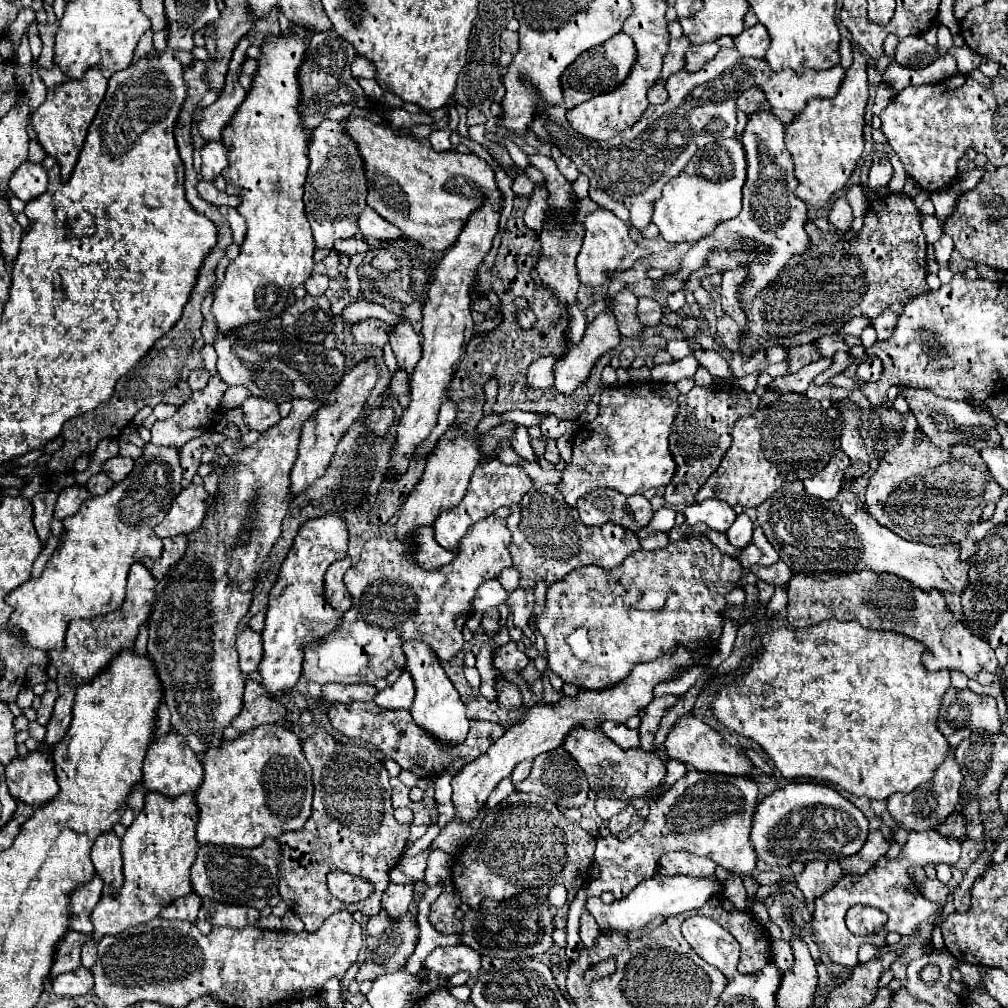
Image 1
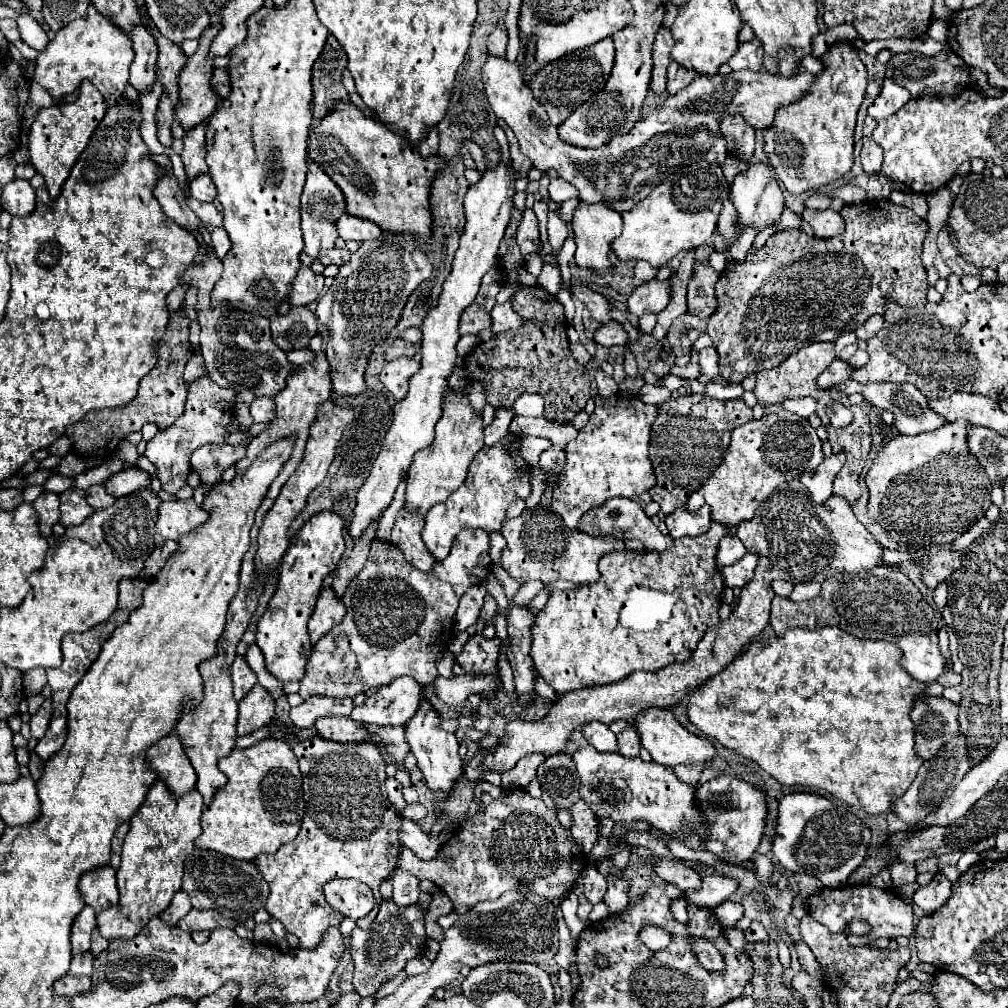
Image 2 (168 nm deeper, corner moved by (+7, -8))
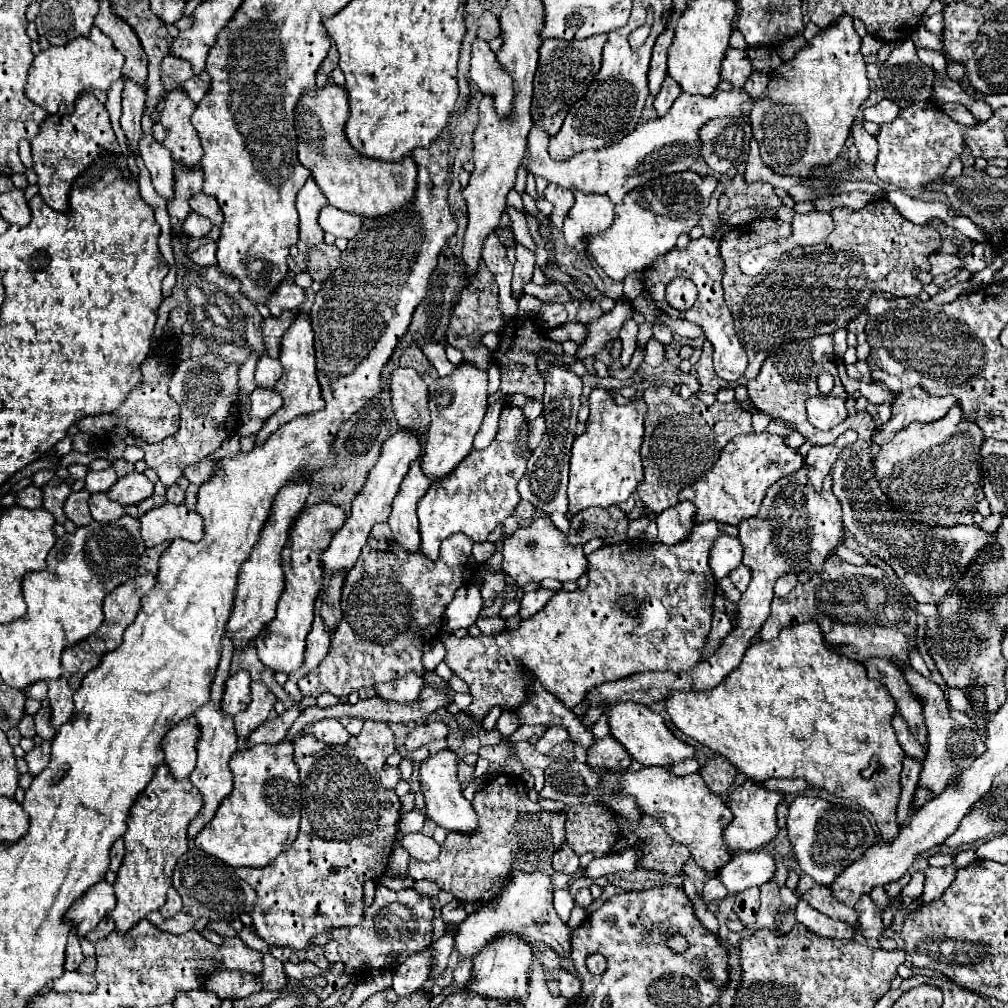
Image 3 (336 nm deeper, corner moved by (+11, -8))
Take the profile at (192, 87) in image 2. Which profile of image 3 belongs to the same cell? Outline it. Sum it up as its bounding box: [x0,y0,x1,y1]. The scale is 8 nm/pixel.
[160,88,202,166]

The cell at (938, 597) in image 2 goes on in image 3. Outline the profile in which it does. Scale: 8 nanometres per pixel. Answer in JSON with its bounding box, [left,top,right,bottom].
[902,666,986,796]

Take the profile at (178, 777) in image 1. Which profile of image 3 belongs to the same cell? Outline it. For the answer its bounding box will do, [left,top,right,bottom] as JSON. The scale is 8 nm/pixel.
[162,716,198,780]

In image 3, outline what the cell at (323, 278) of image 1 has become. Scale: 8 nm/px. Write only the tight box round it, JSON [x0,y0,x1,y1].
[266,272,308,316]

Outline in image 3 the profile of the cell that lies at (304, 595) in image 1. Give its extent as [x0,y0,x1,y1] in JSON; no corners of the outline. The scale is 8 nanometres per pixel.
[254,502,346,672]

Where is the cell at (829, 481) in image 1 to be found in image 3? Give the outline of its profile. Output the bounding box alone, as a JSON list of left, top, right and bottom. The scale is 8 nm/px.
[806,430,857,492]

